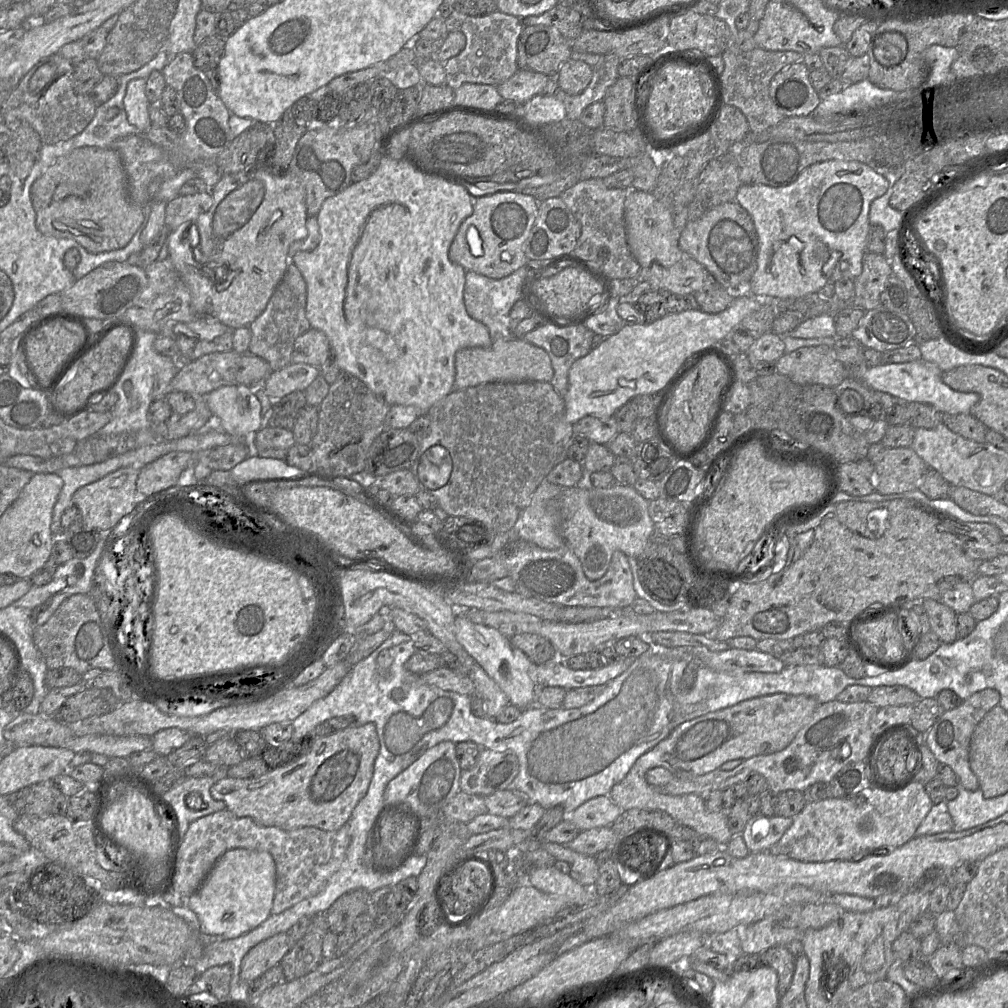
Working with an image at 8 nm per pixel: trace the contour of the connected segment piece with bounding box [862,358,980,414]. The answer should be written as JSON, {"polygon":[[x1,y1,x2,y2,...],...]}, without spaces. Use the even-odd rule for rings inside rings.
{"polygon":[[918,359,908,362,880,363,862,368,862,381,873,391,889,393,898,402,920,402,934,406,944,414,970,413,971,408,980,400,976,392,961,392,952,389,942,379,942,369,933,362]]}

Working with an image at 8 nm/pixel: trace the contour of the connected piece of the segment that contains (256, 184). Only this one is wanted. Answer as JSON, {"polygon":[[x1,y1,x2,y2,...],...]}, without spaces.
{"polygon":[[256,167,223,175,210,192,213,203,207,212,171,230,167,239,169,258,189,290,196,315,214,317,231,330,248,327,265,310,283,279,290,245,307,237,305,189,300,179,288,170,272,173]]}

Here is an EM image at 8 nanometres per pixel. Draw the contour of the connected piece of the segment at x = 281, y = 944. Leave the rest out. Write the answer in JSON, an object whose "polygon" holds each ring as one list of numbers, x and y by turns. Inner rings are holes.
{"polygon":[[279,933,252,947,241,962,240,977,247,983,253,982,270,968,279,965,292,948,289,934]]}

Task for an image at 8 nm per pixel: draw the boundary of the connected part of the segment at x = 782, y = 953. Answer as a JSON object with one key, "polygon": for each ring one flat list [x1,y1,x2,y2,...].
{"polygon":[[774,946,760,955,760,965,773,968,778,976,777,992,782,997,789,989,794,971,796,958,786,946]]}

